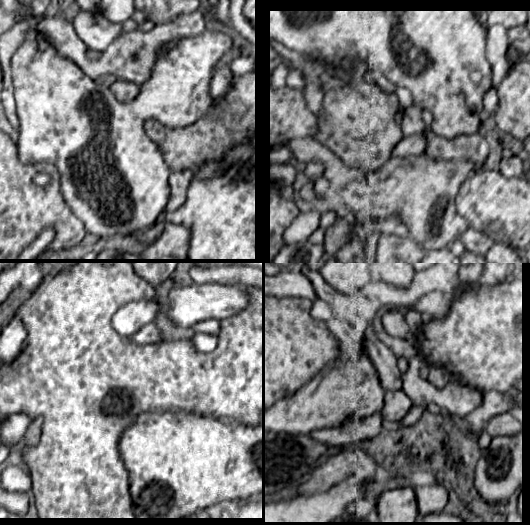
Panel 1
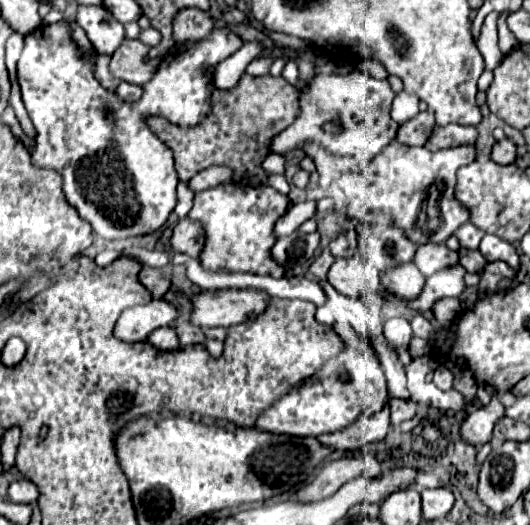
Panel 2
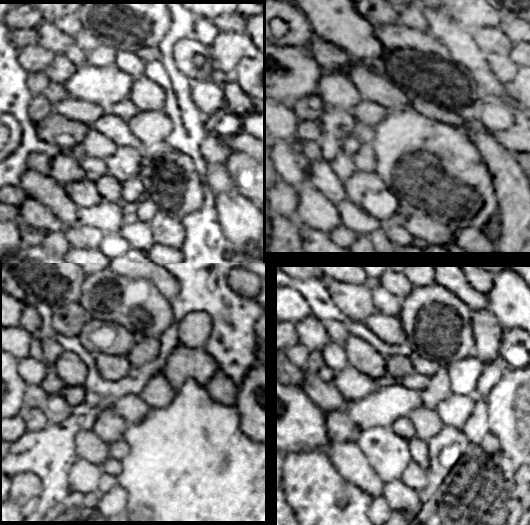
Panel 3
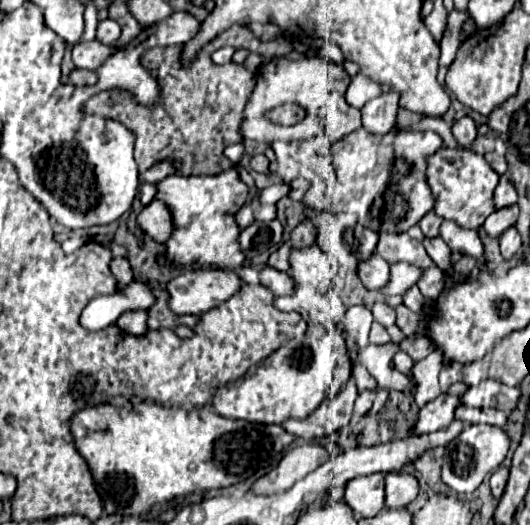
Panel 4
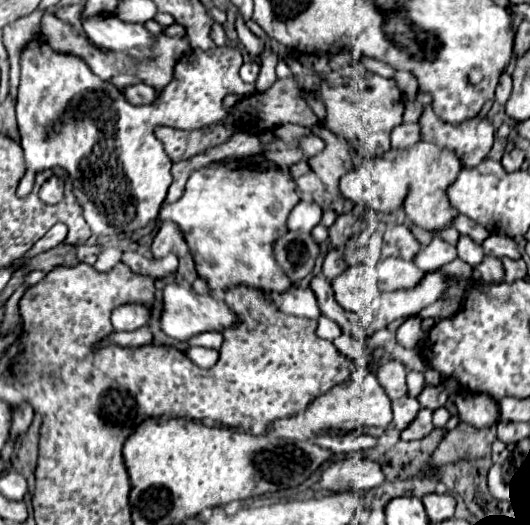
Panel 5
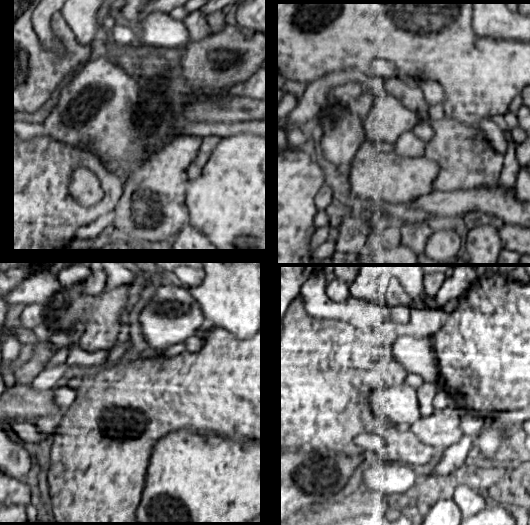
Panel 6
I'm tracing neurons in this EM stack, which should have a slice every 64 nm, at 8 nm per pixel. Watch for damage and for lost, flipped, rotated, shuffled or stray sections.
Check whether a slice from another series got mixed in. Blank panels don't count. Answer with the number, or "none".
3

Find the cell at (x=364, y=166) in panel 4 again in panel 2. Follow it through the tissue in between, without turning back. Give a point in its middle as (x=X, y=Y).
(x=396, y=181)

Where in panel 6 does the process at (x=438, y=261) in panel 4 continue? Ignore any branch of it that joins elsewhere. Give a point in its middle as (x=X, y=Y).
(x=483, y=244)

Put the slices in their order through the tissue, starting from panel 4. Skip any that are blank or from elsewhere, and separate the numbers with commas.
4, 2, 1, 5, 6

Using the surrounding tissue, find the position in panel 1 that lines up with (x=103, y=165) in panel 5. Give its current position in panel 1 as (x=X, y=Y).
(x=98, y=162)

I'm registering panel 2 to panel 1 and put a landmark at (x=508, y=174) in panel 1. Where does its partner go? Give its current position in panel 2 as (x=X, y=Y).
(x=504, y=164)

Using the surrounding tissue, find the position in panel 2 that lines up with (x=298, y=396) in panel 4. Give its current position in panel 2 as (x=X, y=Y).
(x=332, y=409)

